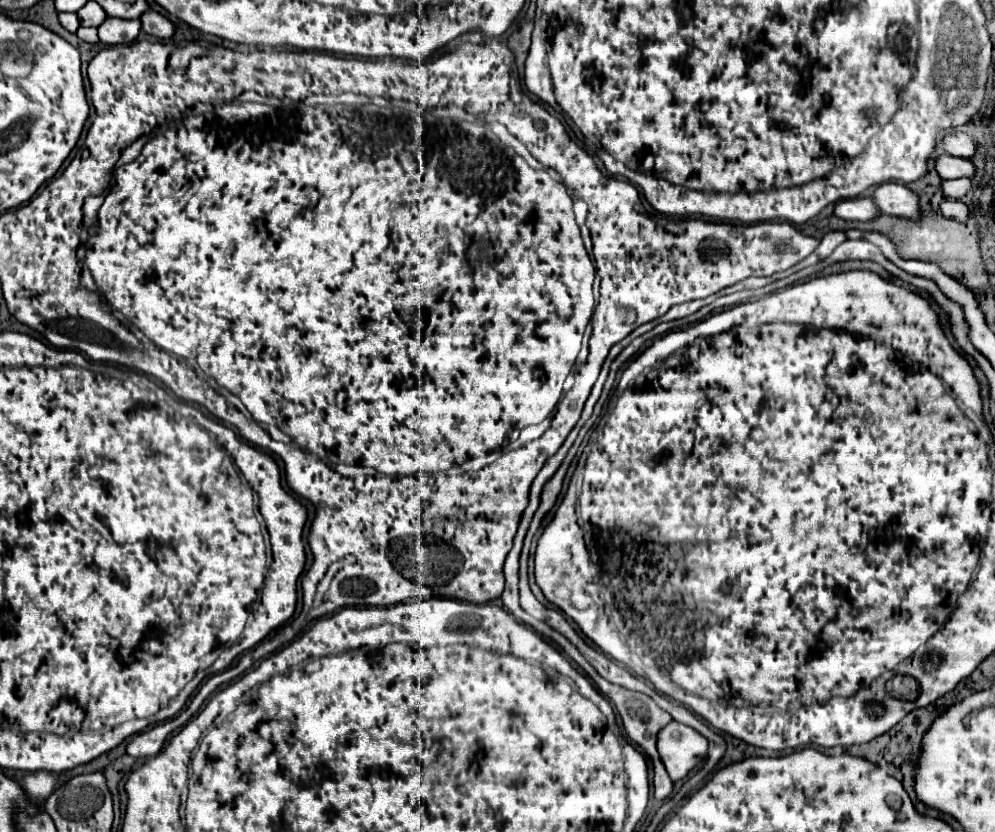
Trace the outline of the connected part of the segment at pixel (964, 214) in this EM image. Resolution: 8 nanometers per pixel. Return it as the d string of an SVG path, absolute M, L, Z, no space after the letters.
M946 200L942 204L942 212L944 216L958 220L958 222L966 222L970 218L970 206L964 204L962 200Z

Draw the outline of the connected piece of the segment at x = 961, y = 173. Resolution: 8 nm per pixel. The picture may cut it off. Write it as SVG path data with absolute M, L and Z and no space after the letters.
M942 154L936 160L936 170L944 180L952 180L952 178L974 178L976 168L970 160L966 158L956 158L950 154Z

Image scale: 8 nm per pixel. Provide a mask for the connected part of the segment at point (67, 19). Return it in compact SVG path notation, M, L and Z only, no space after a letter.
M64 12L64 14L60 14L60 24L68 30L68 32L76 32L78 28L80 28L80 22L78 22L78 16L76 14L68 14L68 12Z

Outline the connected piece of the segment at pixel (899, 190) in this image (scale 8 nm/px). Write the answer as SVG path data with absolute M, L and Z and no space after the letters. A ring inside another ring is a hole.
M886 182L878 186L872 198L878 204L882 214L890 214L896 218L908 218L908 220L918 220L922 214L918 194L898 182ZM894 210L902 210L902 212L894 212Z

